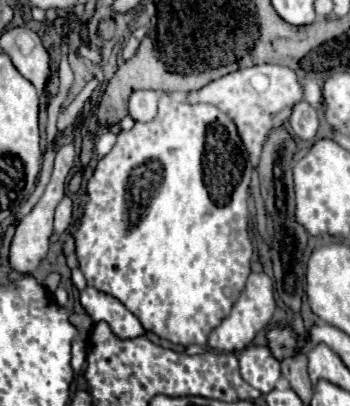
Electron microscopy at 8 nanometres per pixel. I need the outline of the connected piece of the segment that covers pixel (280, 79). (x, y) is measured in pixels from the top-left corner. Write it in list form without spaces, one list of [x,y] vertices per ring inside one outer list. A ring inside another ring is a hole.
[[[262,64],[262,66],[252,66],[252,68],[242,68],[236,72],[230,72],[204,88],[190,92],[188,102],[210,102],[218,106],[222,112],[228,112],[232,120],[236,120],[240,138],[244,140],[244,146],[250,154],[250,160],[254,168],[258,166],[260,152],[270,136],[272,130],[284,126],[292,114],[292,108],[304,100],[304,90],[300,84],[300,78],[294,70],[286,66],[276,66],[276,64]]]

